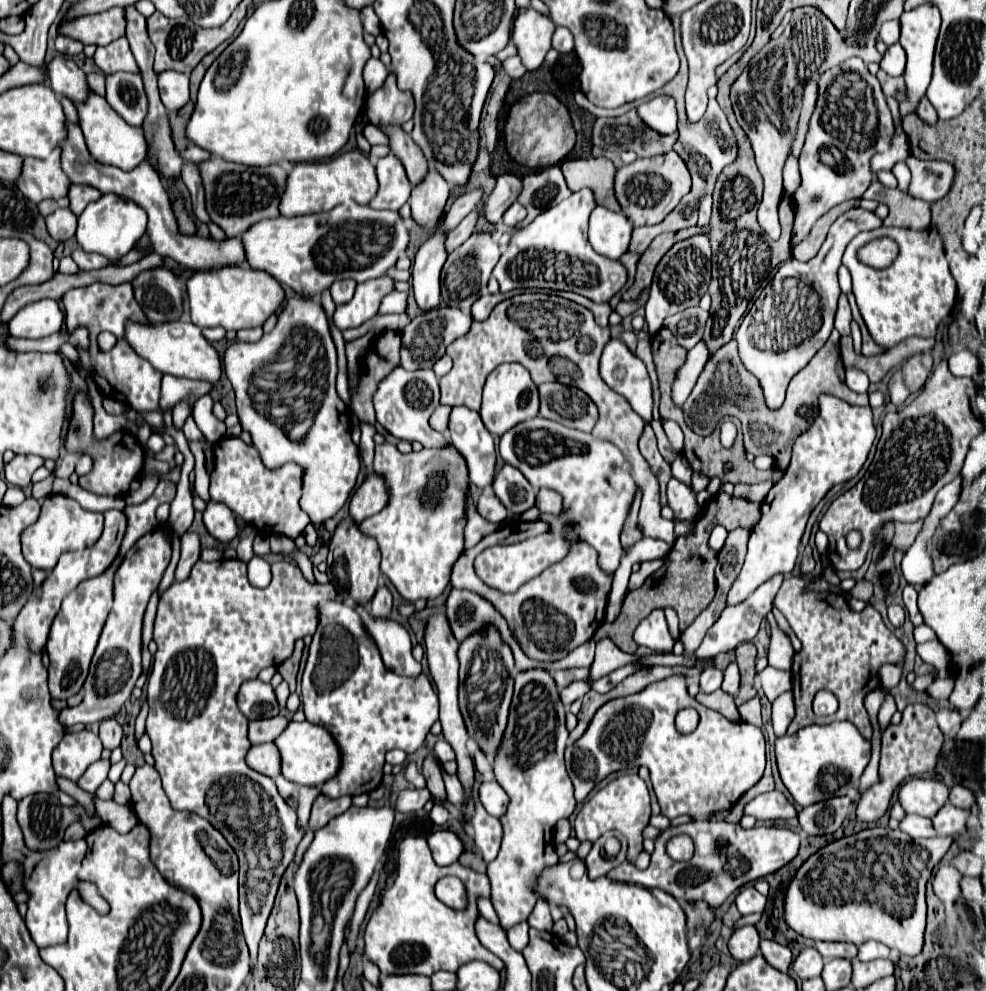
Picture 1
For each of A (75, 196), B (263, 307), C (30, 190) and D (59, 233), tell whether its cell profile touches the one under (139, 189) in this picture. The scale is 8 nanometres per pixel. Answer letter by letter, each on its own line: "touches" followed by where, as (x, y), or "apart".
A: touches (90, 185)
B: touches (215, 269)
C: touches (62, 166)
D: apart

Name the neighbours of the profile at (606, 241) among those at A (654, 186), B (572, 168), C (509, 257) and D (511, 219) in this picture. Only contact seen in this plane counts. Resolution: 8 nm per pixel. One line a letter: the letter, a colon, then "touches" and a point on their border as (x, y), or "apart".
A: touches (627, 217)
B: touches (608, 208)
C: touches (590, 242)
D: apart

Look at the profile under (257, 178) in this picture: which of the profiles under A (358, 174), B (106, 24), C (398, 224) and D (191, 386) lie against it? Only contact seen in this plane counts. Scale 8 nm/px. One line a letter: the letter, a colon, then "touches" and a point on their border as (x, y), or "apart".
A: touches (283, 193)
B: apart
C: touches (259, 221)
D: apart

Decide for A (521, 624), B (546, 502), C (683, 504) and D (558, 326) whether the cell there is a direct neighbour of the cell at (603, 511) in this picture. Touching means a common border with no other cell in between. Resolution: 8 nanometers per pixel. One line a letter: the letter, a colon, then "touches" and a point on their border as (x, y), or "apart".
A: touches (541, 571)
B: touches (561, 500)
C: apart
D: touches (619, 452)

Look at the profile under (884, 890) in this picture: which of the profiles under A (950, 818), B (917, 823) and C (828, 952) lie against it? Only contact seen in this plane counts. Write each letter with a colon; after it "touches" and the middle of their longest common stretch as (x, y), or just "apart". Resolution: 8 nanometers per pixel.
A: touches (945, 836)
B: touches (916, 838)
C: touches (838, 941)

